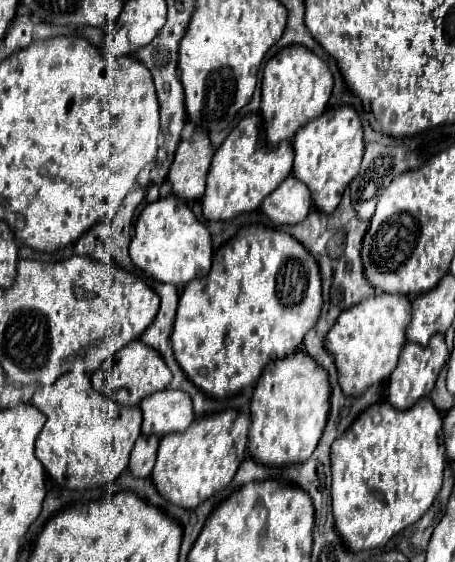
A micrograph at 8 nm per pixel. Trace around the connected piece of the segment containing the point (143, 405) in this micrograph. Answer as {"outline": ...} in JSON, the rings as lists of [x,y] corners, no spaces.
{"outline":[[[166,388],[146,396],[140,402],[140,410],[144,416],[142,434],[146,436],[184,432],[194,420],[190,394],[182,394],[182,390],[174,388]]]}

